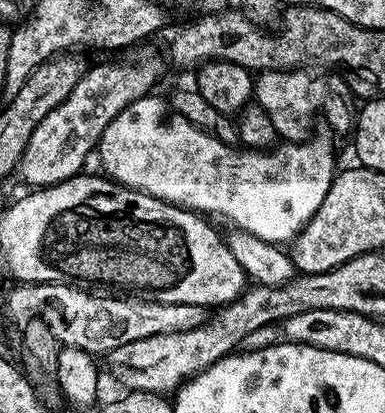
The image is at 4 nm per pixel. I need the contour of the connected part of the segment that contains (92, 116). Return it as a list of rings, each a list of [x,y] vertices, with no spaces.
[[[154,57],[128,65],[102,63],[89,66],[72,87],[69,97],[52,109],[34,129],[30,142],[20,158],[18,175],[30,187],[52,186],[77,174],[88,155],[97,148],[102,133],[114,117],[134,100],[144,98],[154,88],[162,73],[161,63]]]

